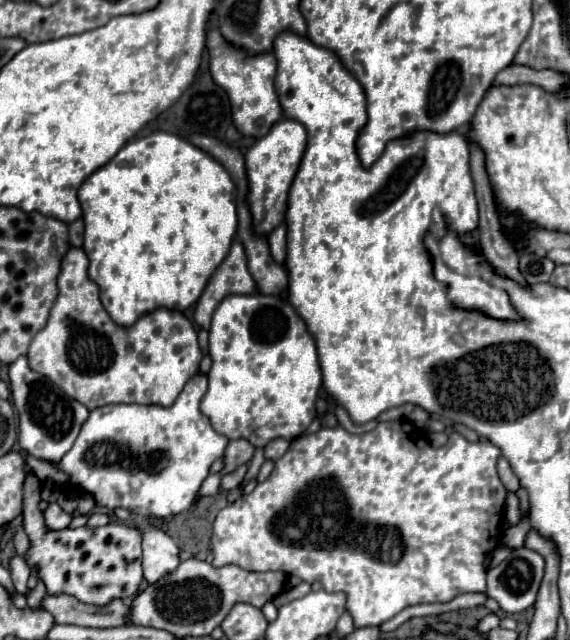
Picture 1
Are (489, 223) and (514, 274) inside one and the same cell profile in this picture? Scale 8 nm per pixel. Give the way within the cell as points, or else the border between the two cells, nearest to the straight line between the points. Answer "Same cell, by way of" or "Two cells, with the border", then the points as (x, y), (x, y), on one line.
Same cell, by way of (494, 255)

